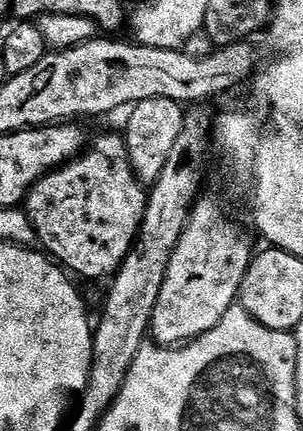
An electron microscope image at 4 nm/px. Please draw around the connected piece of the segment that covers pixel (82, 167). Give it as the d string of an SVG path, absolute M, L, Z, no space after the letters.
M117 132L105 133L94 141L92 138L84 152L36 181L23 202L23 209L29 218L32 232L37 232L37 237L41 240L40 248L52 260L78 278L90 277L93 281L101 281L104 277L112 278L133 250L133 244L145 221L148 202L146 186L141 184L133 170L129 147L124 136Z

